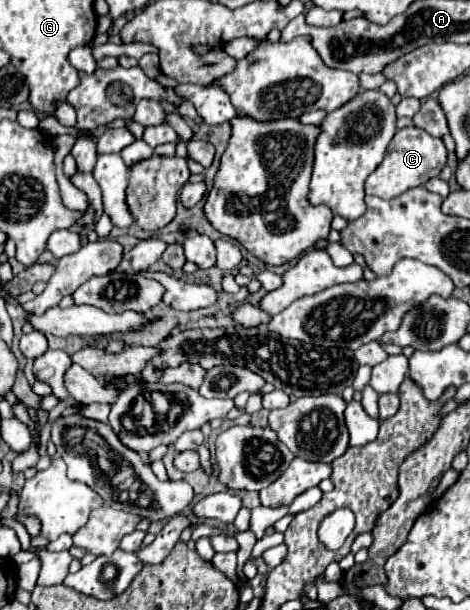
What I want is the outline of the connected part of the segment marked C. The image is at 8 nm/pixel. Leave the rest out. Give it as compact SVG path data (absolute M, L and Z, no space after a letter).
M415 126L397 130L397 134L393 136L385 160L377 166L377 170L367 178L365 182L365 192L379 196L383 200L393 200L397 196L401 196L403 192L425 184L427 180L439 176L439 172L443 170L447 162L447 150L441 138L435 138L431 134L427 134L425 130L419 130Z

